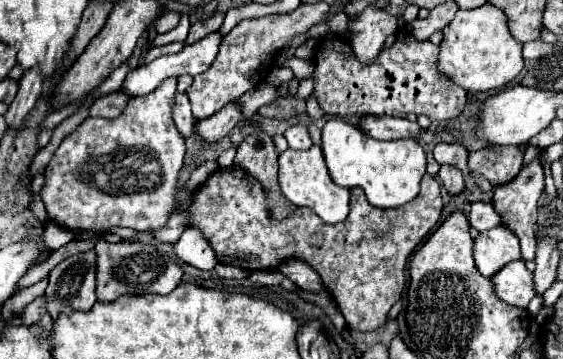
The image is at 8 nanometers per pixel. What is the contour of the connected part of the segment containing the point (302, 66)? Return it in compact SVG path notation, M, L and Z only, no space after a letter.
M288 58L284 64L278 64L278 66L292 68L292 72L294 72L294 76L296 76L298 80L302 80L302 78L308 76L308 74L312 74L312 70L314 70L314 64L310 64L310 62L306 62L306 60L298 60L298 58Z

